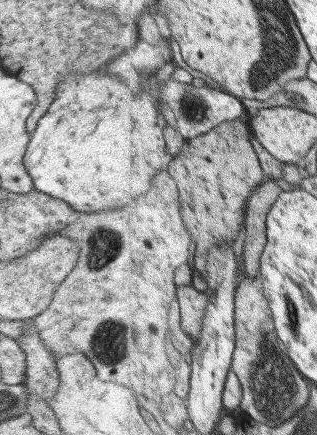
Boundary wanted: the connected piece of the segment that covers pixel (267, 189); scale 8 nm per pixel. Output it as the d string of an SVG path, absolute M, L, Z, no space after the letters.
M274 180L262 184L250 198L250 209L247 209L247 233L244 240L244 276L260 277L260 259L268 245L268 220L269 213L276 206L284 189Z

